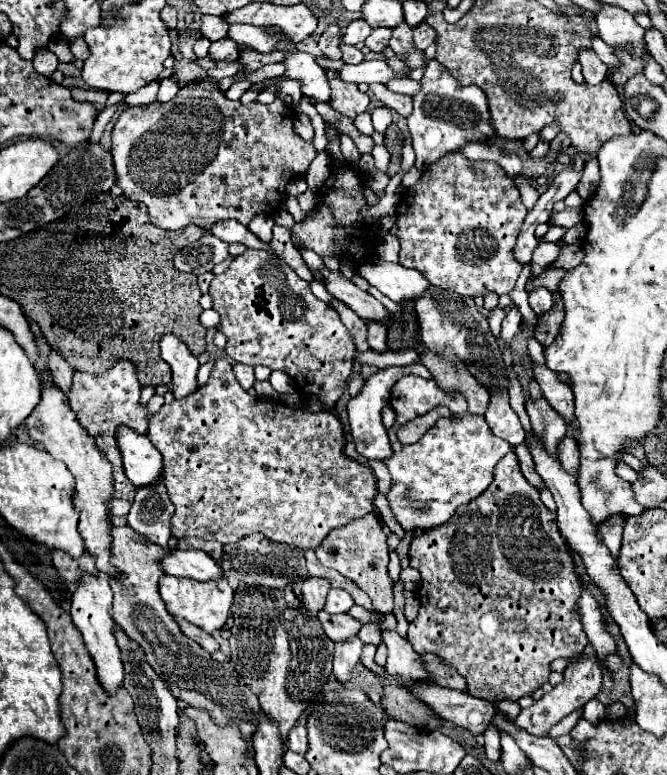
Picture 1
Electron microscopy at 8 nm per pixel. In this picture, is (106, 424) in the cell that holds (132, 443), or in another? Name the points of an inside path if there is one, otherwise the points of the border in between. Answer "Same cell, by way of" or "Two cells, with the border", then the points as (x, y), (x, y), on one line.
Two cells, with the border (136, 487), (133, 486), (133, 483), (125, 474), (116, 433), (121, 426), (126, 426), (137, 434), (146, 434)

